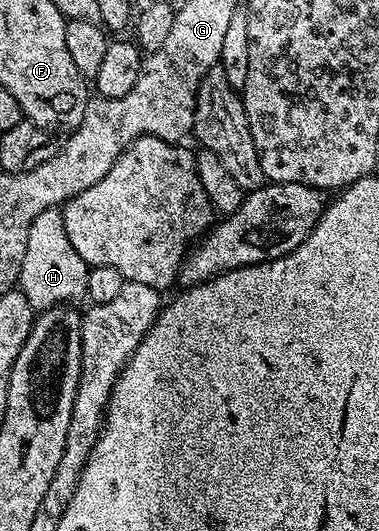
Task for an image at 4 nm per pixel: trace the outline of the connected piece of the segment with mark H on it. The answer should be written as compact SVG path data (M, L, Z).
M50 208L49 210L44 210L42 214L37 214L37 218L33 218L33 226L29 226L29 243L25 246L25 262L21 262L21 274L17 277L17 288L18 291L22 292L23 297L27 299L29 302L29 306L34 308L36 313L44 312L45 310L49 310L50 308L58 308L60 306L67 306L70 305L72 302L79 302L75 300L83 300L84 297L87 295L87 273L89 271L89 266L85 262L85 258L81 258L81 254L77 254L77 250L73 250L73 242L69 242L69 234L65 234L65 218L63 217L62 211L59 208Z

